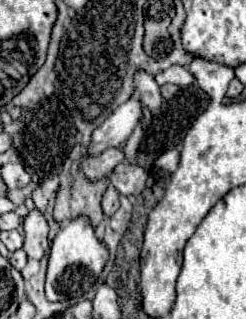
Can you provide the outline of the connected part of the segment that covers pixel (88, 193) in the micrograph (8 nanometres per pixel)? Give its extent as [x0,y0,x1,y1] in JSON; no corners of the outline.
[54,160,110,226]

